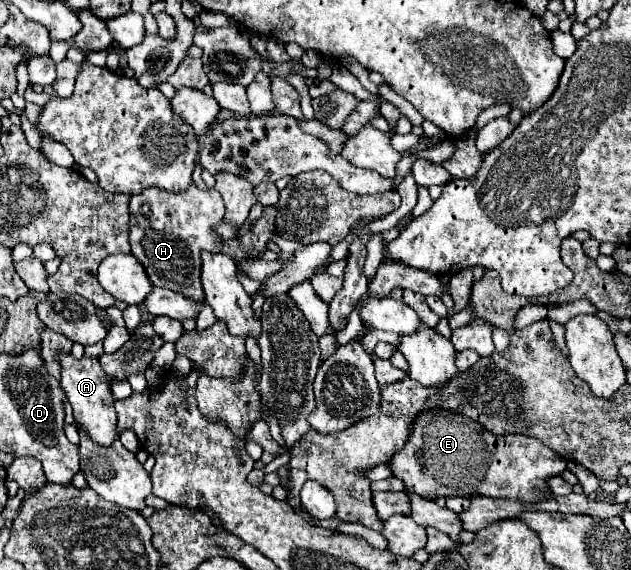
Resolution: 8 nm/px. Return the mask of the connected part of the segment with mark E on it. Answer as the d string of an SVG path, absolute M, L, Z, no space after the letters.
M428 409L416 415L408 443L390 457L388 465L392 475L396 475L408 491L424 499L484 495L540 501L542 495L550 495L546 479L550 475L560 475L566 469L566 459L538 439L526 435L498 437L460 413Z

